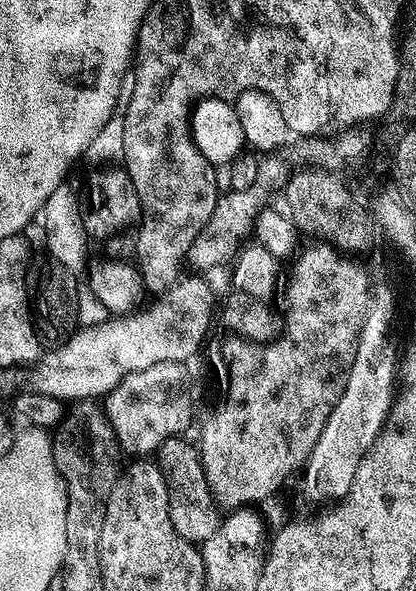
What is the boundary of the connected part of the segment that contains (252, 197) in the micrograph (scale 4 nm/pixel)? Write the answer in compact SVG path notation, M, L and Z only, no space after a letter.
M279 157L260 158L257 169L257 181L253 181L253 186L240 191L228 190L220 194L217 205L213 209L213 217L201 229L197 241L191 246L190 262L195 262L201 270L207 271L210 267L219 267L223 262L232 260L240 245L252 234L255 218L266 207L271 195L277 196L284 190L289 176L289 168L279 160Z

